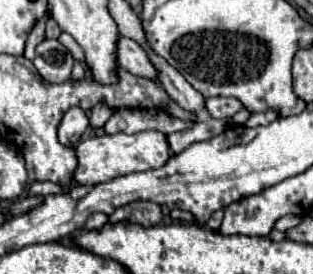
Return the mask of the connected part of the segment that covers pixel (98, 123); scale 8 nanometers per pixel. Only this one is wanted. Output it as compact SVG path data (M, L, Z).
M96 105L90 115L90 127L104 127L110 115L112 115L112 109L108 109L106 105Z

